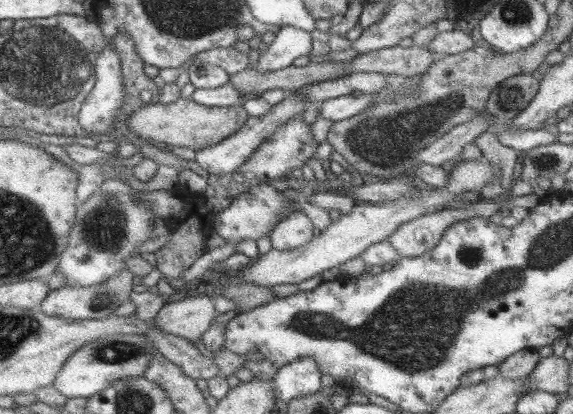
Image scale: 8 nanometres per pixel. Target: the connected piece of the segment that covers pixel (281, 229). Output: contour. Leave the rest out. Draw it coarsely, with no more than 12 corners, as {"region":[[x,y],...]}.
{"region":[[295,210],[268,238],[276,250],[296,248],[314,237],[306,215]]}

